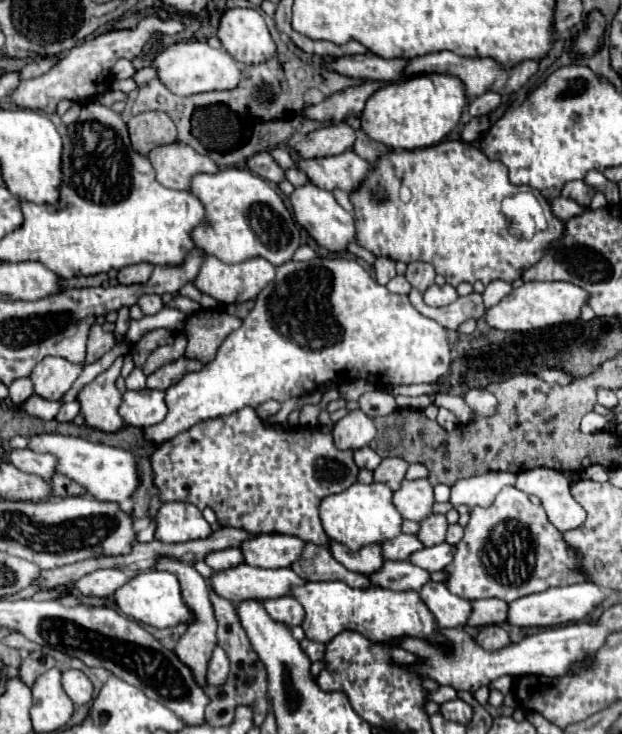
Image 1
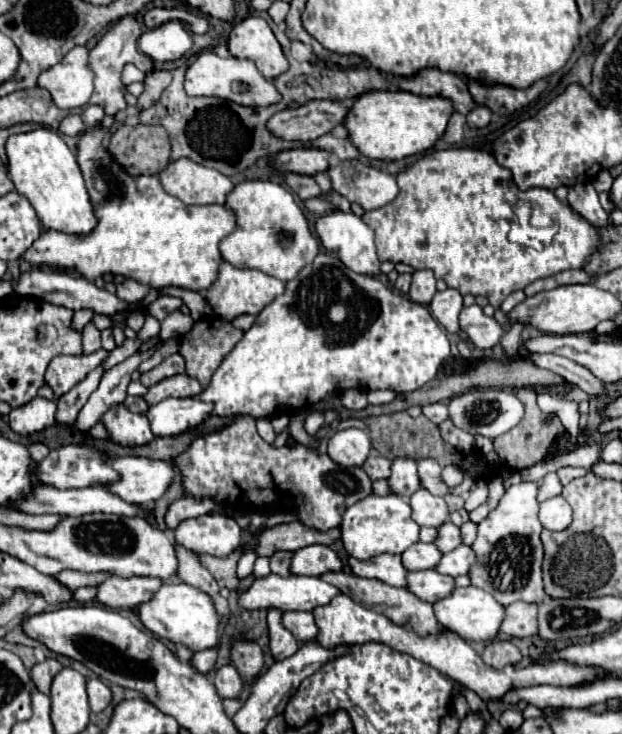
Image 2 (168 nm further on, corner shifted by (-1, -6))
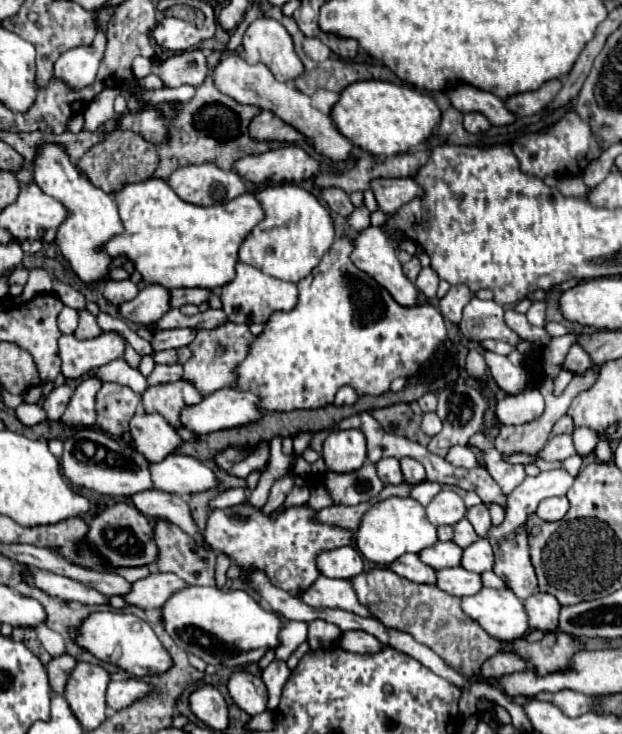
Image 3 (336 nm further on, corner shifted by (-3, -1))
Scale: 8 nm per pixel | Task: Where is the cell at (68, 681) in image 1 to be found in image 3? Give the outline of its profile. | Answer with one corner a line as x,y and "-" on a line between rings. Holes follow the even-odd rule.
129,678
129,680
111,680
107,686
107,706
113,710
121,710
127,708
129,704
133,704
135,700
143,698
145,694
149,694
153,690
151,684
145,684
143,680
137,678

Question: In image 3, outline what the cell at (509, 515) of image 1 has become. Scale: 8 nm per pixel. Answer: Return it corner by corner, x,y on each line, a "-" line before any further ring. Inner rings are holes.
565,468
561,470
549,470
541,472
539,476
527,476
509,496
505,504
505,520
499,526
491,526
487,540
493,546
493,556
495,556
495,566
493,572
507,584
507,588
513,590
513,594
519,600
525,600
537,592
537,576
529,558
529,530
527,530
527,520
529,514
535,514
539,502
549,496
561,496
565,494
573,484
573,476
567,474

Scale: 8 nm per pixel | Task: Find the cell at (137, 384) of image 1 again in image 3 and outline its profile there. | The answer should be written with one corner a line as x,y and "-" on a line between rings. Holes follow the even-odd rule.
123,356
101,366
97,372
95,372
103,382
117,382
121,386
129,386
133,392
137,394
143,394
147,390
147,382
145,382
145,376
137,370
137,368
131,368

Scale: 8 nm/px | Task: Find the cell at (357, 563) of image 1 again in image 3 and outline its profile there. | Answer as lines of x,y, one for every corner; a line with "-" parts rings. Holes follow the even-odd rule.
403,554
401,558
397,558
397,562
391,562
389,566
385,566
389,570
393,570
395,574
401,574
403,578
411,580
411,582
419,582
419,584
435,584
435,570
425,566
417,554

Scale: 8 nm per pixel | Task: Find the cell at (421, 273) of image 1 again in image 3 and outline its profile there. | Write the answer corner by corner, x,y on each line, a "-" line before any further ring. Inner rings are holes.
423,268
415,280
415,286
419,292
423,292
427,298
435,298
437,294
437,284
439,284
439,276
433,268

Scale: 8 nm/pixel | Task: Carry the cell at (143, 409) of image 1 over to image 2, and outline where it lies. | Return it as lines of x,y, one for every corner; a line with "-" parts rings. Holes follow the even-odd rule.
165,399
147,411
155,435
181,435
209,421
211,415
213,403
199,399

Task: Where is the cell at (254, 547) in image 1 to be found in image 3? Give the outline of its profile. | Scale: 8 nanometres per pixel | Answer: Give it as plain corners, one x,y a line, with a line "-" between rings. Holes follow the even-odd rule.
341,546
317,554
317,568
329,578
353,578
363,572
363,556
353,546

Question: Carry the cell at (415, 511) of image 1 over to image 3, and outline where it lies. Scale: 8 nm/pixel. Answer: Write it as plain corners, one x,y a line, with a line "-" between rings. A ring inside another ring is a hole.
441,490
429,502
429,506
425,506
425,512
433,526
441,526
441,524
457,524
461,518
465,518
467,508
459,494
451,490

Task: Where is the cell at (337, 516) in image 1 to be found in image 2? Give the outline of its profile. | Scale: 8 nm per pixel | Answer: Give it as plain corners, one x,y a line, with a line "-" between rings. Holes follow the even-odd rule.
369,495
351,505
343,515
341,541
353,559
371,559
383,553
403,553
419,541
419,525
411,519
409,503
399,495

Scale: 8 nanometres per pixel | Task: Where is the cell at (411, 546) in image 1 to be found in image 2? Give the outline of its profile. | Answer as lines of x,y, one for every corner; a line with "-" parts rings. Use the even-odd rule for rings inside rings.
415,543
411,545
403,555
403,565
409,571
423,571
423,569
435,569
441,561
443,553
433,543

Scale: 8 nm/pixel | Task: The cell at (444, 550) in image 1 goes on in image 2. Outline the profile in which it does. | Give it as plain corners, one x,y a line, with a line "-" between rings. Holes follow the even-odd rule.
459,545
455,551
443,555
437,571
443,573
443,575
451,575
451,577
467,575
475,561
477,561
475,551
469,545

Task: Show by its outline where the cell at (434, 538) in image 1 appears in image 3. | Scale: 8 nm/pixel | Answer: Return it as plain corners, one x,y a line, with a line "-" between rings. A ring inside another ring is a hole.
463,518
461,522
457,522
453,526
453,538
451,540
457,542
457,546
461,546
461,548
467,548
469,544
473,544
477,540
477,534
475,534
475,530
467,518

